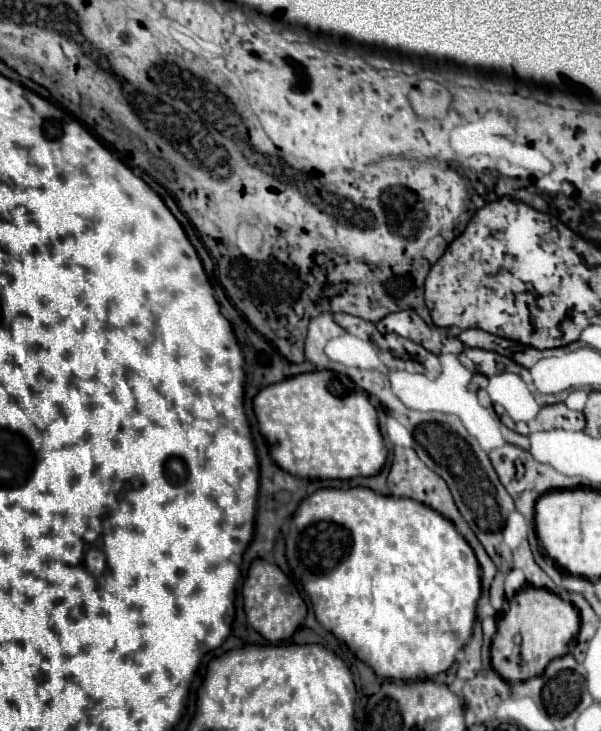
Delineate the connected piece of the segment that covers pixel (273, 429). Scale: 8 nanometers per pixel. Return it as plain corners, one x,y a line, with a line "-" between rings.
332,369
300,373
284,381
264,387
254,397
254,413
258,417
260,433
268,441
270,457
290,475
302,479
354,479
376,475
386,463
386,445
378,429
376,409
368,401
366,393
352,385
348,375

